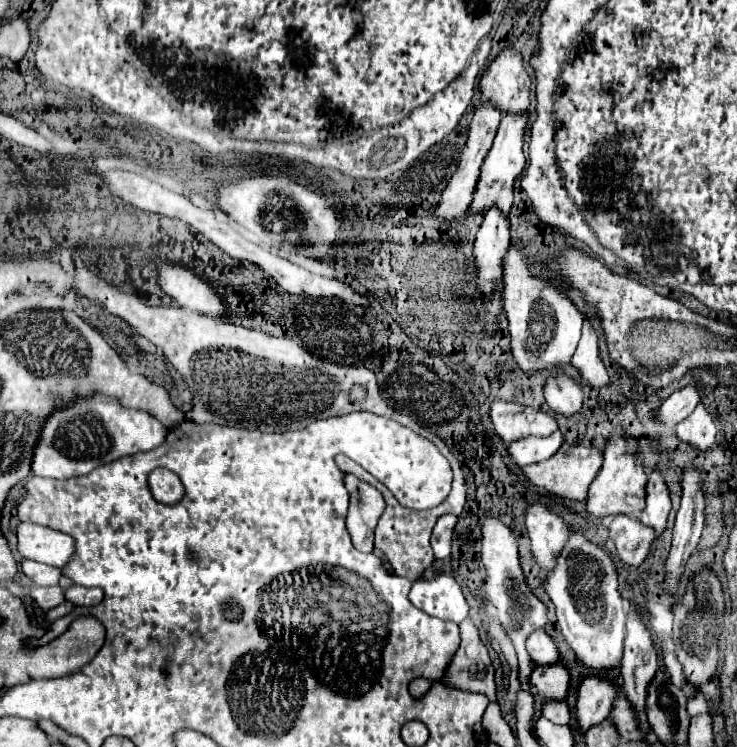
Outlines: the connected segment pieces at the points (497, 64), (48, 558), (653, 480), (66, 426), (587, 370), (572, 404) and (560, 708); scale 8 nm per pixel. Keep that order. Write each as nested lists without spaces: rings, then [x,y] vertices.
[[[505,46],[481,78],[481,102],[491,100],[503,114],[529,108],[531,76],[523,64],[521,52]]]
[[[19,522],[15,534],[19,540],[17,550],[23,558],[43,562],[55,568],[63,568],[63,564],[71,560],[75,550],[75,540],[71,540],[71,536],[37,524]]]
[[[657,468],[651,470],[645,492],[647,492],[647,508],[641,516],[641,522],[655,528],[655,532],[661,534],[665,530],[665,524],[667,524],[671,500],[669,500],[669,488],[667,488],[667,484]]]
[[[91,394],[79,396],[71,404],[59,406],[43,424],[31,470],[37,476],[45,478],[71,478],[89,474],[93,468],[113,462],[121,456],[129,456],[135,452],[145,452],[163,444],[167,428],[143,410],[133,410],[121,406],[121,402],[113,396]]]
[[[585,316],[583,324],[583,336],[577,344],[577,350],[571,358],[571,364],[577,368],[581,378],[591,384],[593,388],[603,388],[609,382],[609,374],[605,370],[605,364],[599,356],[599,340],[595,328],[587,322],[589,316]]]
[[[557,374],[547,378],[543,392],[545,392],[547,404],[563,416],[571,416],[581,408],[581,402],[583,402],[581,384],[567,374]]]
[[[547,700],[541,708],[543,716],[547,720],[551,720],[553,724],[569,724],[571,720],[571,712],[569,712],[569,706],[565,702],[553,702],[553,700]]]

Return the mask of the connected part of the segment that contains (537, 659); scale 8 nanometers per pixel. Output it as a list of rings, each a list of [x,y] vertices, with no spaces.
[[[539,630],[539,632],[533,632],[527,640],[527,650],[533,658],[535,664],[555,664],[559,662],[559,648],[557,648],[557,642],[551,634],[547,634],[547,630]]]

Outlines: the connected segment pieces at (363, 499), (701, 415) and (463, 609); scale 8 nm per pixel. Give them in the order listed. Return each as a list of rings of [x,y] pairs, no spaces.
[[[345,474],[345,486],[351,494],[347,528],[353,546],[361,552],[373,552],[373,530],[385,510],[383,494],[351,474]]]
[[[699,404],[699,408],[695,408],[695,412],[687,420],[677,424],[679,440],[683,440],[699,450],[707,450],[709,446],[713,446],[715,432],[717,432],[715,422],[703,404]]]
[[[439,574],[433,580],[417,580],[411,588],[409,600],[423,612],[435,618],[461,622],[467,618],[469,606],[463,598],[461,586],[455,582],[455,578]]]

